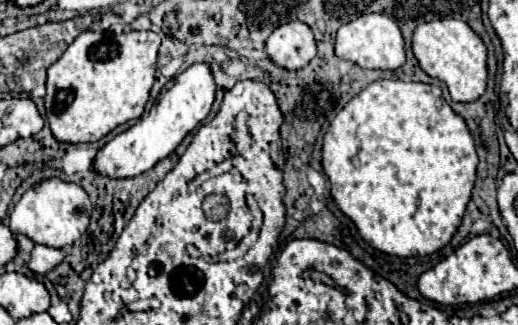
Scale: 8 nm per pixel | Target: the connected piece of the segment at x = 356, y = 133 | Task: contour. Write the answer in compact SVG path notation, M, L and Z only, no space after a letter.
M398 79L396 81L374 81L374 83L370 83L366 89L362 89L356 97L352 97L342 107L342 111L334 117L328 131L324 133L324 141L322 141L322 169L332 183L330 195L332 195L334 203L356 225L360 237L370 247L374 247L382 253L388 253L388 255L396 255L396 257L430 255L430 253L442 249L444 245L448 245L448 241L452 239L454 231L458 229L462 215L466 211L466 205L470 201L470 193L472 193L474 179L476 179L476 165L478 165L478 155L474 149L474 139L472 139L464 119L450 109L450 105L442 97L440 87L426 85L426 83L404 83Z

